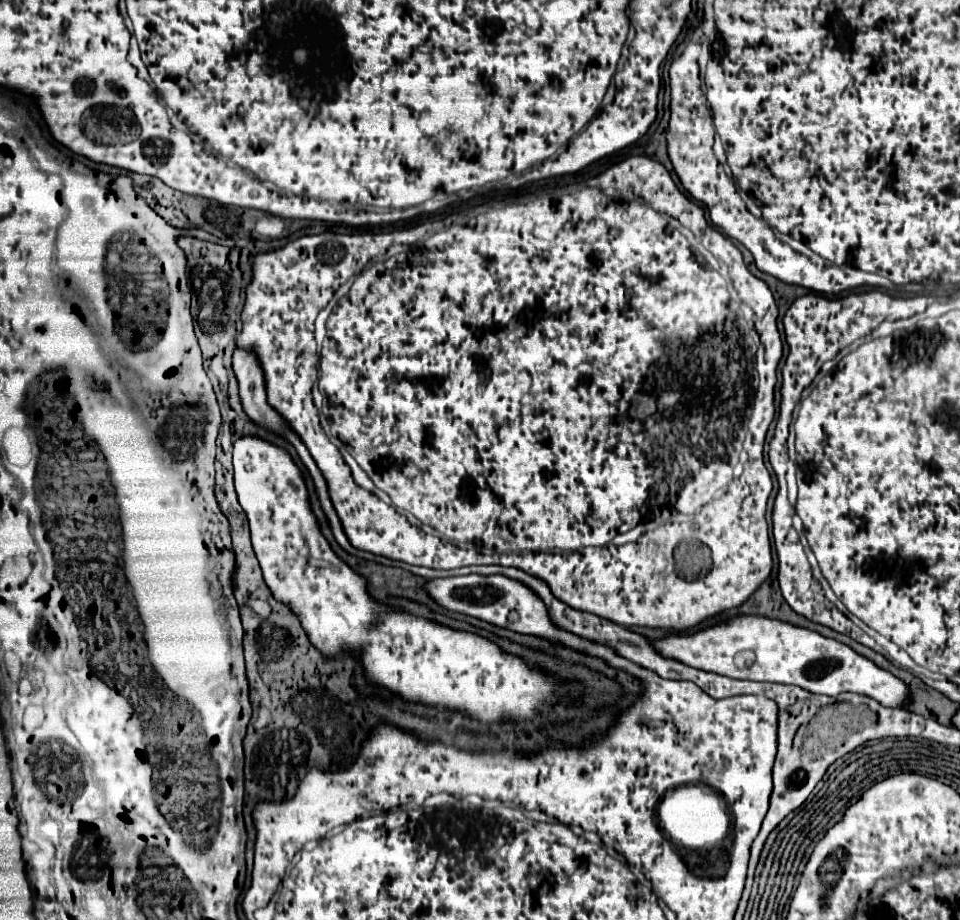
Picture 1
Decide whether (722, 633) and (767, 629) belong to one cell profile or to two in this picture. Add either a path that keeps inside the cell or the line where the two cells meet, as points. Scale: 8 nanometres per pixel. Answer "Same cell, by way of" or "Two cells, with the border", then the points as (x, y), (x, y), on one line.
Same cell, by way of (767, 632)

